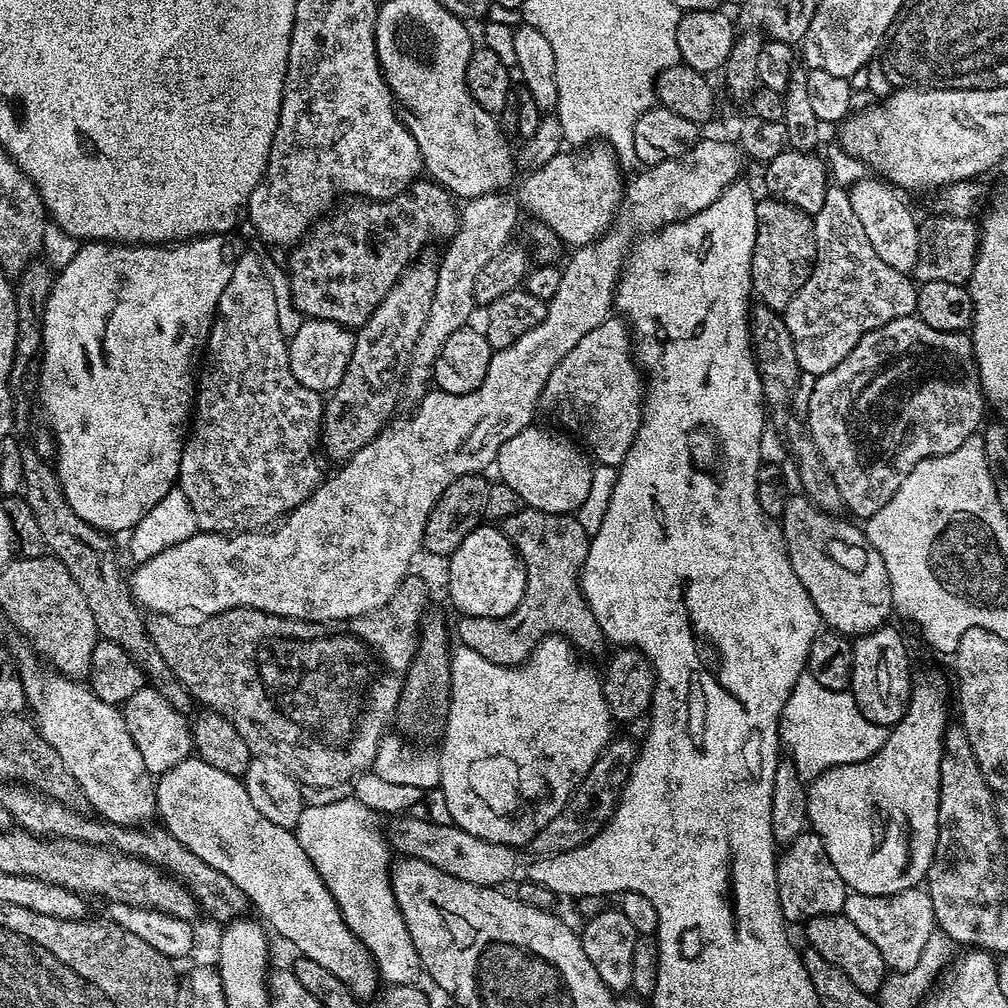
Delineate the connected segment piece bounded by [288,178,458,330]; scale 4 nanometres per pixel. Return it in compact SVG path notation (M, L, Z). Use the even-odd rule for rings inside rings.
M431 178L413 180L412 183L409 184L407 190L398 193L396 196L390 197L389 200L348 198L343 202L337 203L331 211L321 216L320 219L317 220L311 228L309 228L308 233L300 239L291 251L289 251L293 251L288 256L288 288L292 291L293 306L301 312L301 317L311 319L328 319L330 322L341 324L341 326L346 329L359 330L359 328L361 328L361 326L370 318L370 314L374 314L374 310L378 310L378 306L382 302L382 298L386 298L386 294L390 294L390 290L394 287L394 285L396 285L398 278L402 275L404 270L411 266L413 260L417 259L417 257L419 257L421 253L427 249L424 247L426 247L427 244L435 238L435 236L449 238L455 234L457 219L458 204L452 193Z

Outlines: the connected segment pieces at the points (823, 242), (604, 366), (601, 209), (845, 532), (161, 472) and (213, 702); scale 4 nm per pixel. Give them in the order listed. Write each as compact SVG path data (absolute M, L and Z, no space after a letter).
M830 186L826 190L822 210L814 217L814 238L816 261L810 278L782 313L786 330L794 338L794 354L801 373L809 372L812 378L834 370L870 330L894 318L913 315L917 289L911 275L894 270L878 258L843 187Z
M609 318L594 326L554 366L550 378L546 378L539 407L543 411L545 408L565 433L579 438L585 449L596 448L597 461L618 466L640 429L645 395L646 384L634 355L632 333L623 319Z
M604 146L577 152L577 156L561 154L550 158L537 172L527 173L518 195L519 207L525 213L528 211L532 218L539 218L553 228L561 241L571 246L590 244L603 236L614 220L612 208L619 209L622 204L621 165L615 155Z
M792 494L789 495L782 513L782 527L784 541L790 554L790 566L794 566L794 574L798 574L802 586L806 586L821 621L831 631L855 638L865 636L867 632L883 628L889 623L888 615L893 615L894 612L892 587L886 574L886 562L882 562L882 554L878 554L878 550L874 550L874 546L868 541L863 527L855 528L854 525L840 519L844 518L818 510L808 501L807 496Z
M224 234L197 236L183 242L167 244L118 244L115 242L84 242L74 262L59 269L45 304L44 339L42 359L39 361L40 400L48 415L47 427L56 440L54 467L60 479L62 493L74 513L83 522L99 528L107 534L127 533L150 509L162 499L171 488L177 487L180 479L180 463L186 433L190 428L190 417L194 411L194 397L198 383L198 361L205 351L212 322L216 319L216 308L220 305L220 295L234 274L238 249L228 241Z
M231 608L225 612L217 612L214 616L204 616L201 621L201 624L175 624L177 621L173 617L156 614L147 621L147 628L154 646L158 648L158 653L165 659L166 666L179 681L181 687L188 692L197 705L200 704L209 712L222 714L222 718L226 718L226 722L230 722L234 726L234 730L238 730L238 734L242 734L242 738L246 738L246 746L250 746L253 757L274 758L288 774L306 788L308 786L330 788L348 781L362 771L366 772L371 767L375 750L378 748L374 745L374 738L376 738L386 714L390 712L390 706L394 702L396 684L386 682L386 684L372 686L366 692L366 702L364 702L364 688L367 688L366 683L370 679L367 668L370 656L365 646L363 648L352 636L308 636L303 640L302 637L292 633L293 625L283 616L275 616L253 608Z

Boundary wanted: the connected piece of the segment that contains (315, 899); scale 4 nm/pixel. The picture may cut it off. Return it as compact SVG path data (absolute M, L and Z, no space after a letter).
M195 754L187 756L187 758L182 762L178 762L170 770L159 773L158 779L156 780L156 806L154 812L155 815L160 815L159 823L167 828L170 834L174 834L174 838L178 838L178 842L185 844L194 854L198 854L198 858L202 858L202 862L206 862L206 866L214 866L214 870L226 874L226 878L230 878L230 882L234 882L234 886L238 886L238 890L242 890L242 894L246 894L249 905L251 905L253 909L257 908L257 910L260 911L261 917L259 916L259 919L263 921L271 931L273 928L282 939L289 940L289 942L297 948L297 953L299 953L300 956L305 956L314 962L318 962L318 966L326 966L326 970L330 970L330 974L337 976L337 978L354 993L357 1000L368 1002L377 995L378 989L376 990L376 987L379 986L380 988L382 981L376 971L376 963L372 960L372 953L364 948L364 944L361 940L358 940L356 935L346 926L340 914L340 908L337 907L334 902L328 887L322 882L322 878L318 874L316 867L310 862L310 858L306 852L302 850L302 846L298 842L295 831L291 828L278 826L275 822L270 822L270 818L265 818L263 814L254 807L254 802L250 802L250 794L246 794L246 786L241 777L226 774L222 770L210 766L210 762L202 762L200 757Z

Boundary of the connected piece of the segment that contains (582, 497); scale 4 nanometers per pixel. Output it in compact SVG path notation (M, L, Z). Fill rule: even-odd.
M536 427L522 429L495 449L499 483L510 486L510 490L518 494L521 505L543 512L575 513L586 502L586 494L590 494L590 482L594 479L593 461L584 457L585 449L575 439L559 431Z

